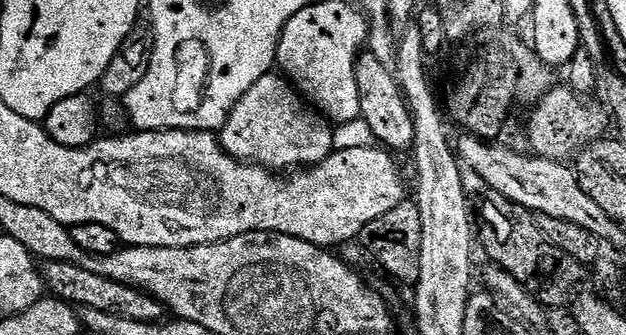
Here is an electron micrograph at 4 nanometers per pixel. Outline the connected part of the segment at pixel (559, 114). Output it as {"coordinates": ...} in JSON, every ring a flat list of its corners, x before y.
{"coordinates":[[555,88,543,93,537,99,538,107,531,112,530,123,526,126,526,134,530,137,529,149,539,158,566,162,575,157,579,148,599,141,605,135,602,133,606,130,606,120,608,124,608,114,601,105,589,106,586,101,585,97,569,88]]}

